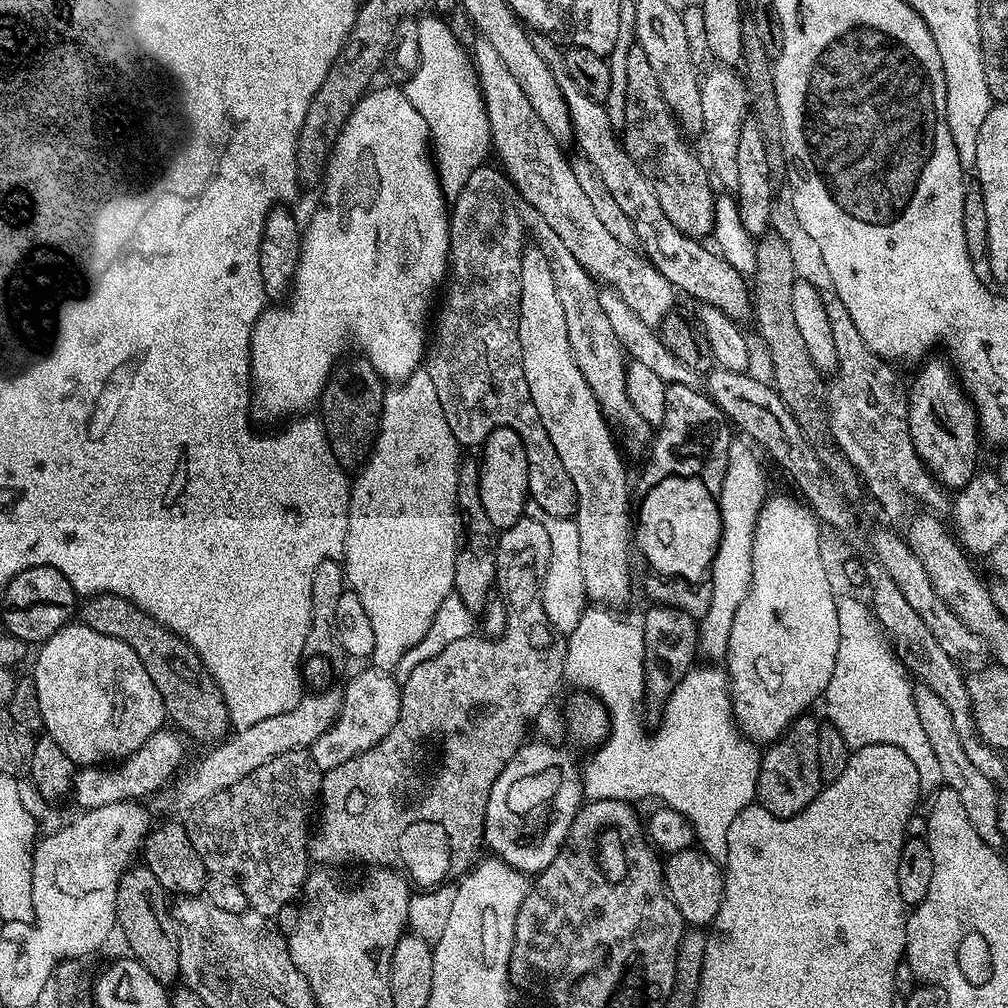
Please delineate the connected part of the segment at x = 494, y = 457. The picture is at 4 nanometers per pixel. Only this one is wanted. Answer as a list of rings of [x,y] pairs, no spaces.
[[[499,427],[493,429],[484,441],[482,452],[484,456],[479,457],[482,507],[494,528],[503,530],[514,526],[514,522],[518,522],[525,515],[524,503],[528,504],[530,500],[526,450],[522,438],[514,429]]]

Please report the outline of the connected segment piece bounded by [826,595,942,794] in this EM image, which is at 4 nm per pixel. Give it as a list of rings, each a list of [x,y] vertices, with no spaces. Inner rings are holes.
[[[840,596],[838,610],[838,658],[828,683],[826,701],[831,727],[837,728],[849,749],[865,748],[867,744],[893,744],[901,748],[918,770],[921,789],[932,794],[941,787],[942,766],[930,746],[930,738],[920,721],[912,697],[914,684],[908,681],[898,657],[880,633],[881,625],[874,619],[869,605],[856,596]]]

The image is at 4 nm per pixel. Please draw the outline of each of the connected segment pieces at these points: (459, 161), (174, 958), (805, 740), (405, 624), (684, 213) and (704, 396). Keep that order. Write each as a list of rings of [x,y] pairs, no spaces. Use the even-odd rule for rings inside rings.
[[[427,14],[421,15],[416,24],[419,64],[424,68],[424,76],[411,73],[410,99],[424,100],[424,108],[432,108],[432,116],[440,116],[440,132],[448,132],[448,156],[434,156],[434,164],[445,197],[456,198],[478,168],[472,161],[472,116],[482,108],[482,100],[477,89],[468,86],[469,73],[464,70],[456,73],[456,62],[462,58],[462,52],[454,48],[451,30],[441,19],[435,21]]]
[[[129,866],[121,874],[119,882],[117,882],[116,910],[118,913],[119,931],[124,931],[128,938],[128,948],[131,955],[142,966],[146,966],[146,970],[150,970],[150,974],[154,974],[154,978],[159,980],[161,984],[171,985],[172,979],[180,976],[180,962],[178,960],[178,939],[177,933],[170,927],[169,921],[159,916],[156,911],[160,908],[160,896],[162,897],[162,889],[156,883],[154,874],[147,866]]]
[[[812,714],[796,717],[779,740],[763,749],[756,779],[755,803],[783,820],[796,816],[819,794],[822,787],[818,762],[818,723]]]
[[[426,370],[412,372],[408,379],[389,387],[384,393],[384,408],[380,411],[380,433],[376,436],[376,443],[372,445],[372,451],[362,467],[355,473],[351,481],[351,492],[349,494],[348,528],[345,530],[345,542],[342,555],[342,567],[349,589],[356,592],[365,607],[366,617],[370,620],[373,628],[374,648],[370,657],[371,663],[381,670],[392,670],[399,660],[413,648],[426,634],[438,606],[444,599],[453,593],[455,582],[455,556],[458,547],[458,507],[456,498],[456,487],[458,486],[458,470],[462,459],[461,449],[458,447],[450,426],[447,425],[443,416],[442,406],[438,402],[438,390],[432,381],[432,375]]]
[[[646,89],[629,90],[628,105],[624,112],[630,119],[636,120],[636,128],[628,128],[622,135],[624,152],[652,181],[654,194],[658,194],[658,202],[662,205],[666,218],[670,218],[670,222],[674,222],[674,226],[678,226],[678,230],[682,230],[687,236],[707,237],[712,230],[716,209],[713,181],[705,161],[688,149],[687,142],[683,140],[685,137],[675,127],[660,128],[660,108],[652,101],[652,96]]]
[[[669,383],[664,390],[664,417],[655,429],[648,461],[642,465],[642,471],[654,482],[660,482],[660,478],[676,480],[678,474],[700,478],[712,474],[712,470],[724,476],[728,450],[734,441],[732,432],[733,425],[707,391],[699,392],[696,386],[688,384]]]

